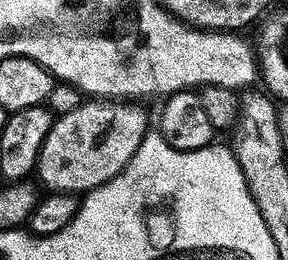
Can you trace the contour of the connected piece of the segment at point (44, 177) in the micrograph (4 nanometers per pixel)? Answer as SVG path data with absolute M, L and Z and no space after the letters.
M93 100L61 116L45 141L36 170L47 190L53 194L88 195L120 175L150 133L148 115L140 107L136 103Z

